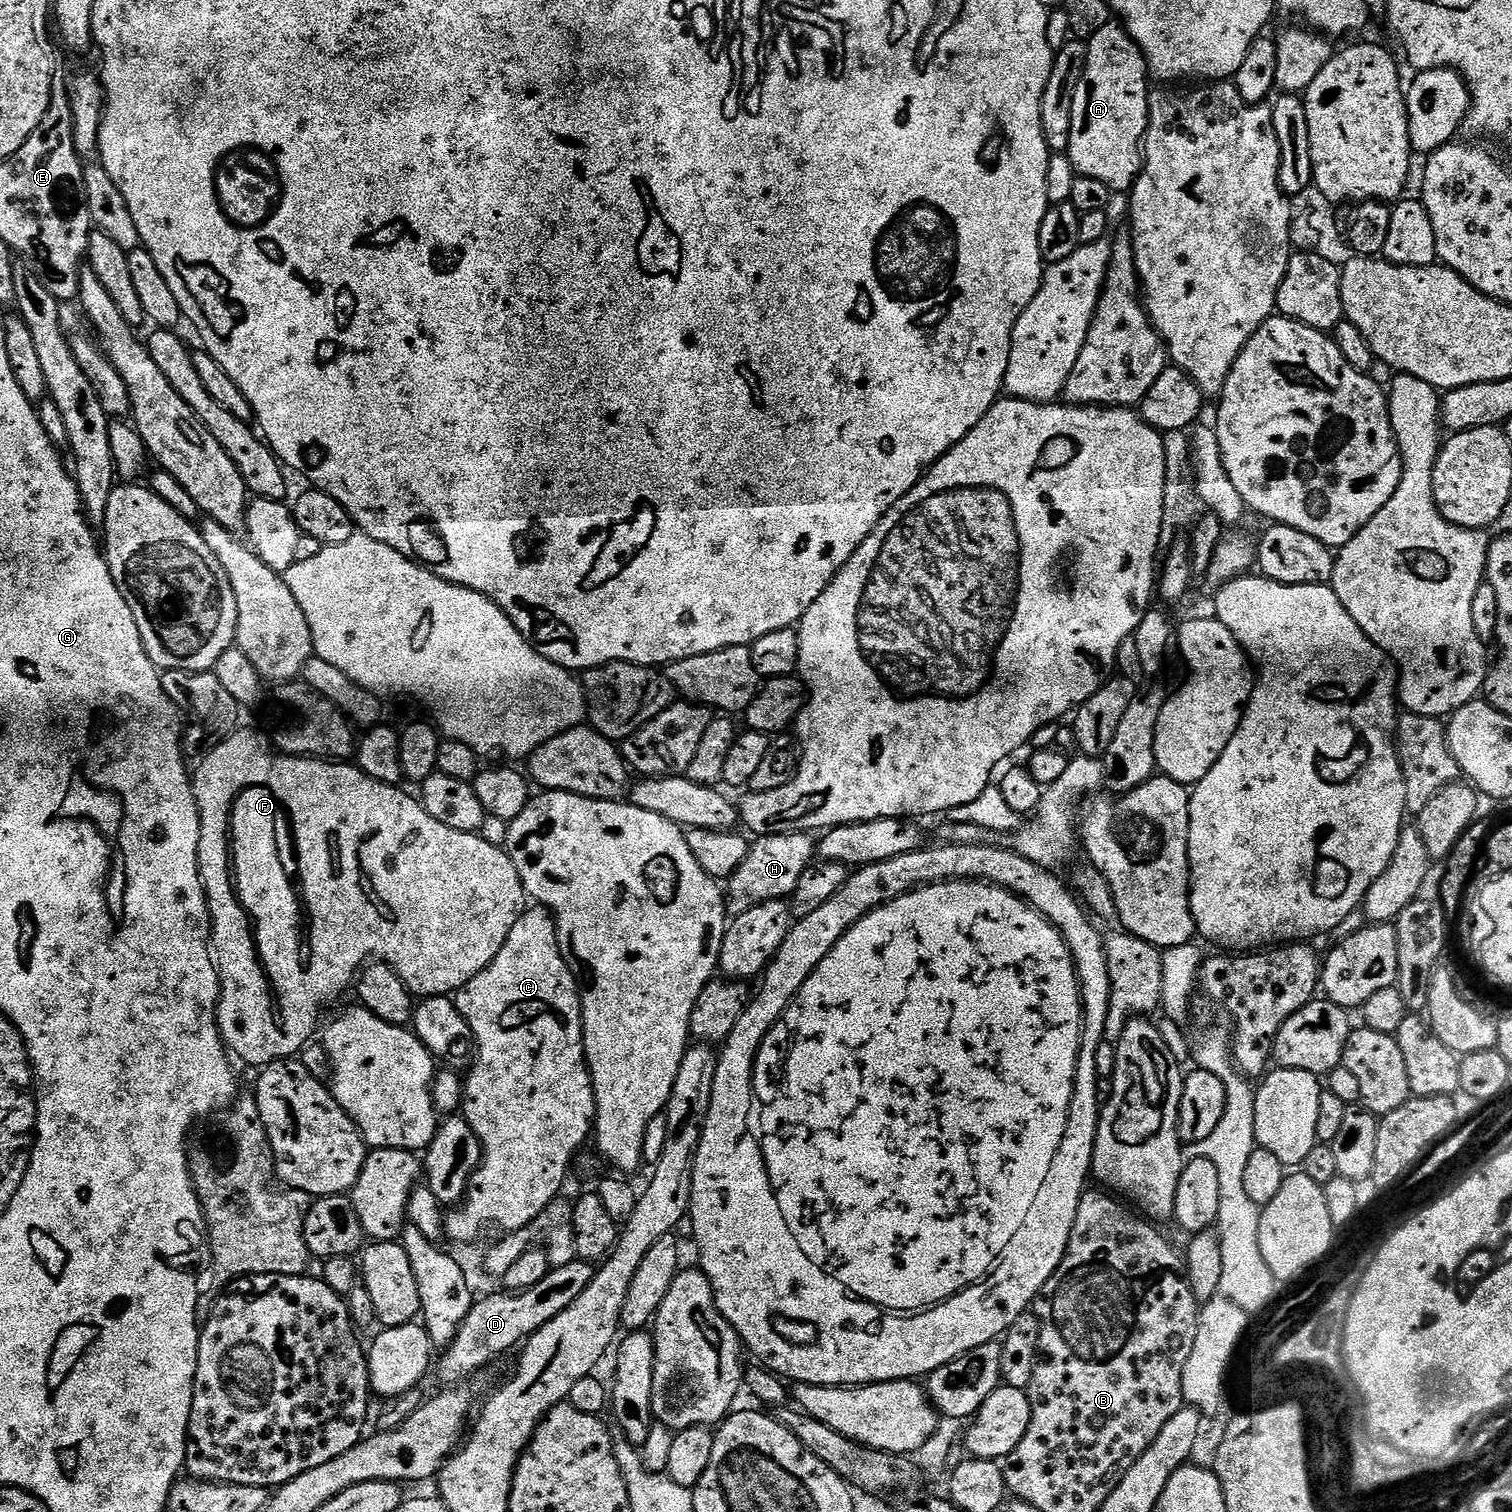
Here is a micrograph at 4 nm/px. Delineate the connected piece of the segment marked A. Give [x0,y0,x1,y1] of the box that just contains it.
[1067,22,1150,193]

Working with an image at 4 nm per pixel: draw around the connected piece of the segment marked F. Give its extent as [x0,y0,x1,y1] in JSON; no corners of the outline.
[192,730,526,1066]

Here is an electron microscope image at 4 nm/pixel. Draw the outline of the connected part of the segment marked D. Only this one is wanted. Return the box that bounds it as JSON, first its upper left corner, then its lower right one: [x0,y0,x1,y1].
[438,1258,593,1386]

